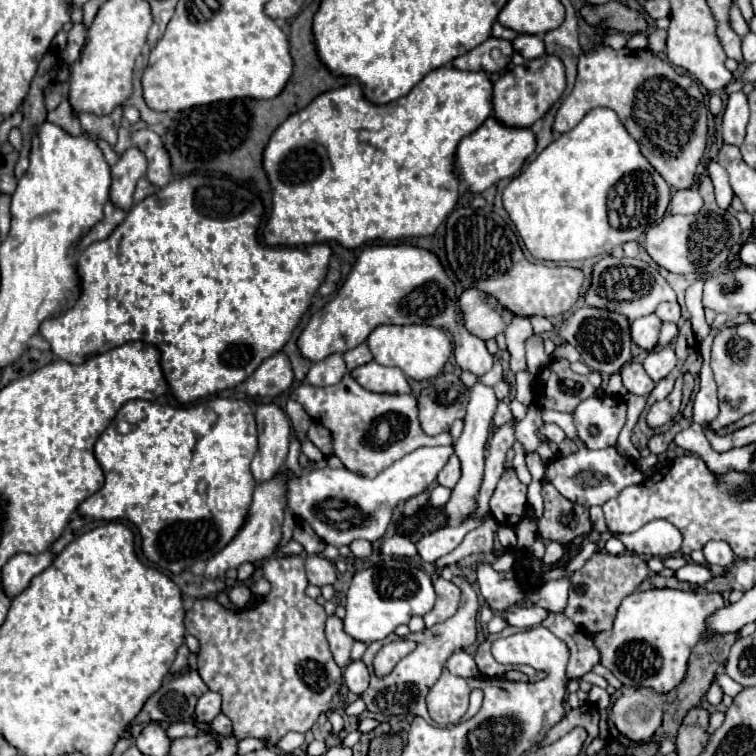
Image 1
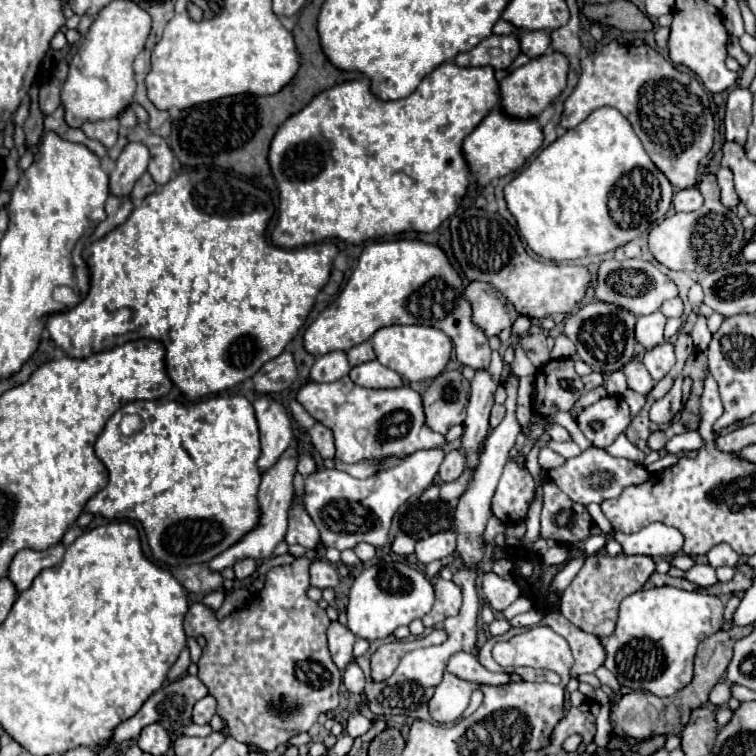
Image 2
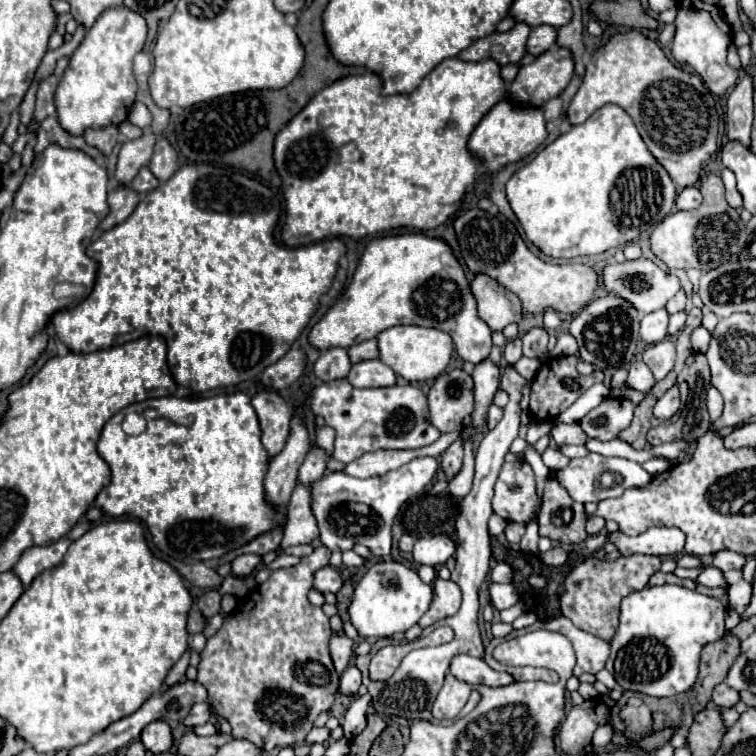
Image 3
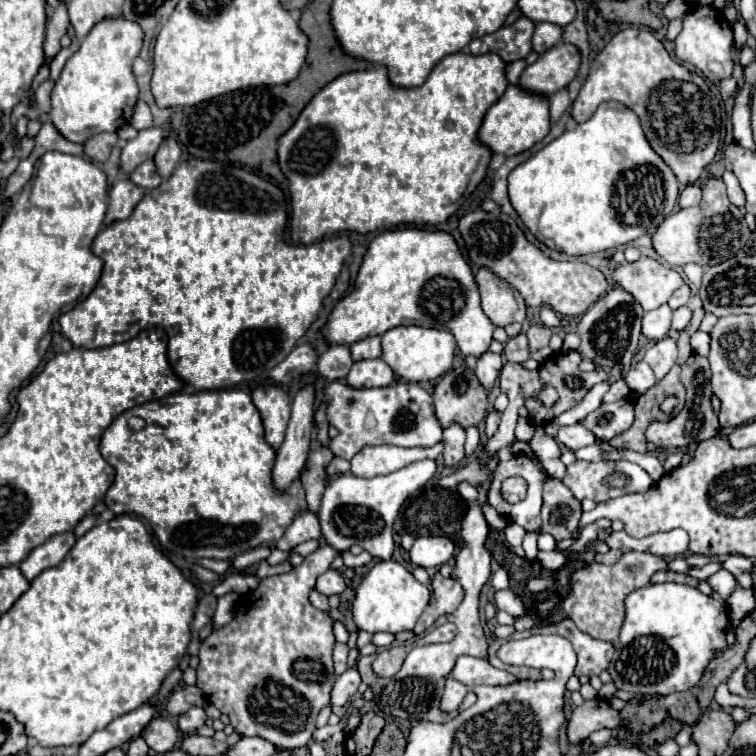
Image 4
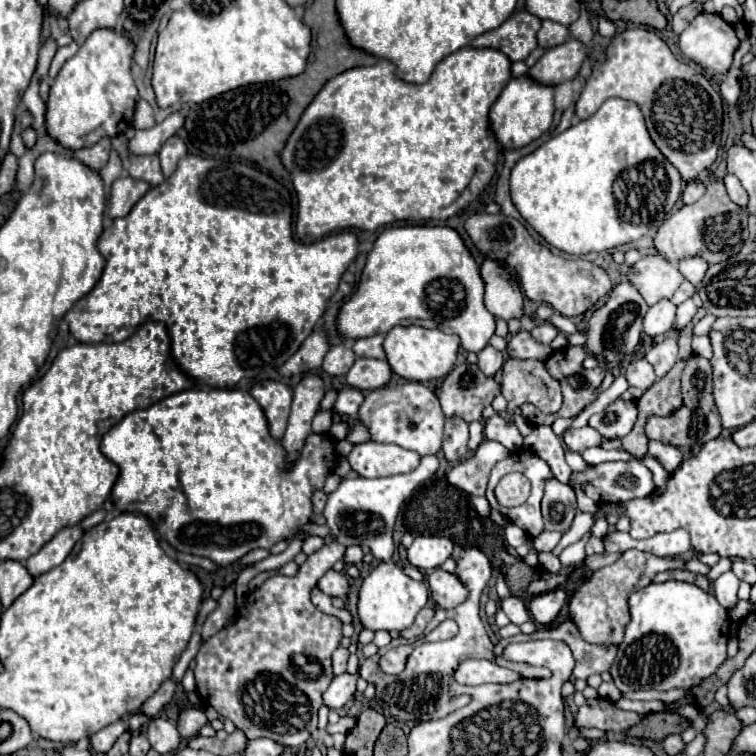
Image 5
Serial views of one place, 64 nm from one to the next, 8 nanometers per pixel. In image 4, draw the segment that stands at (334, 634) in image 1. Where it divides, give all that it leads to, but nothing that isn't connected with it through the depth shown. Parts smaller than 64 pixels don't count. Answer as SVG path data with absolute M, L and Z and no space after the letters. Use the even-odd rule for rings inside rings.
M336 642L334 644L334 668L336 668L336 674L342 674L348 668L346 658L348 658L348 644Z

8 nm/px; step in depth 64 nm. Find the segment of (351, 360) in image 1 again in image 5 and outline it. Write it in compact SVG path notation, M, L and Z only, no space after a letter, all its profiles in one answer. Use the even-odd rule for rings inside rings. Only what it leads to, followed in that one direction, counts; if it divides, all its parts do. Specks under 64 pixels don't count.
M376 334L370 338L360 338L352 344L352 350L358 358L384 358L384 348L382 348L382 340L384 336Z

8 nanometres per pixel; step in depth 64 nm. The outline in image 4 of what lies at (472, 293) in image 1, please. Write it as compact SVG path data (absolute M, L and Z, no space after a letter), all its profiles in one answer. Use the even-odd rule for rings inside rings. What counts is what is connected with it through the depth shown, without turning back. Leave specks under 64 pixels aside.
M480 268L476 274L478 292L482 298L482 310L492 320L494 326L508 326L514 322L518 304L510 284L494 276L488 268Z

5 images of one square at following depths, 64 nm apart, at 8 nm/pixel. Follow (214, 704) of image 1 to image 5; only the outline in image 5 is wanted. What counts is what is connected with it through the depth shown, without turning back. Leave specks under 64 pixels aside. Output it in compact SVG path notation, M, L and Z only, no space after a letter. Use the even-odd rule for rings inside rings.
M186 708L180 712L180 718L178 718L178 732L182 738L192 738L198 734L198 730L206 724L206 716L200 708Z

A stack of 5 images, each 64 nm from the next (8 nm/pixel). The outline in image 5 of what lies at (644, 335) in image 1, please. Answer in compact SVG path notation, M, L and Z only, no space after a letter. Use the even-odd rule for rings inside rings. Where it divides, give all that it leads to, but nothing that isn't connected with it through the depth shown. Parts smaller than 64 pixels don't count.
M660 300L644 316L644 334L650 338L664 336L674 324L676 306L670 300Z

